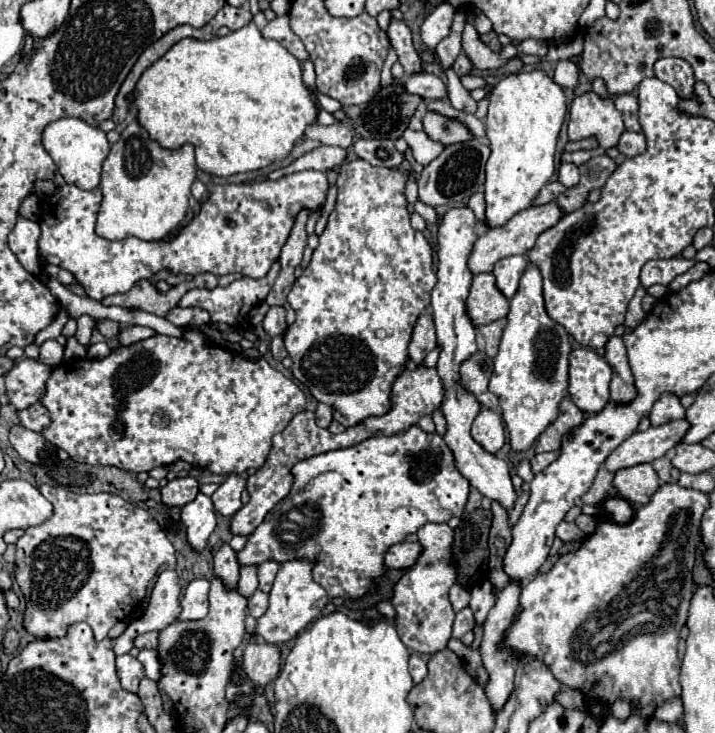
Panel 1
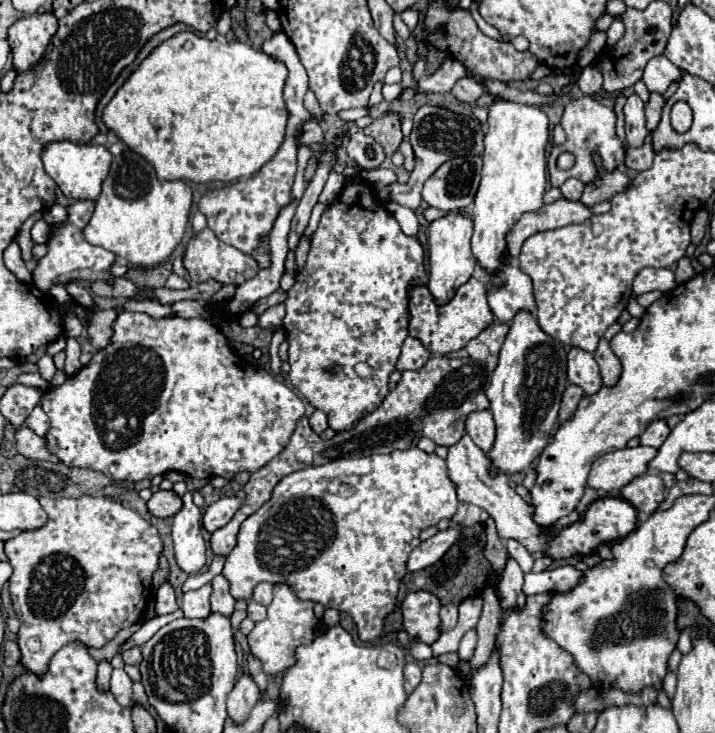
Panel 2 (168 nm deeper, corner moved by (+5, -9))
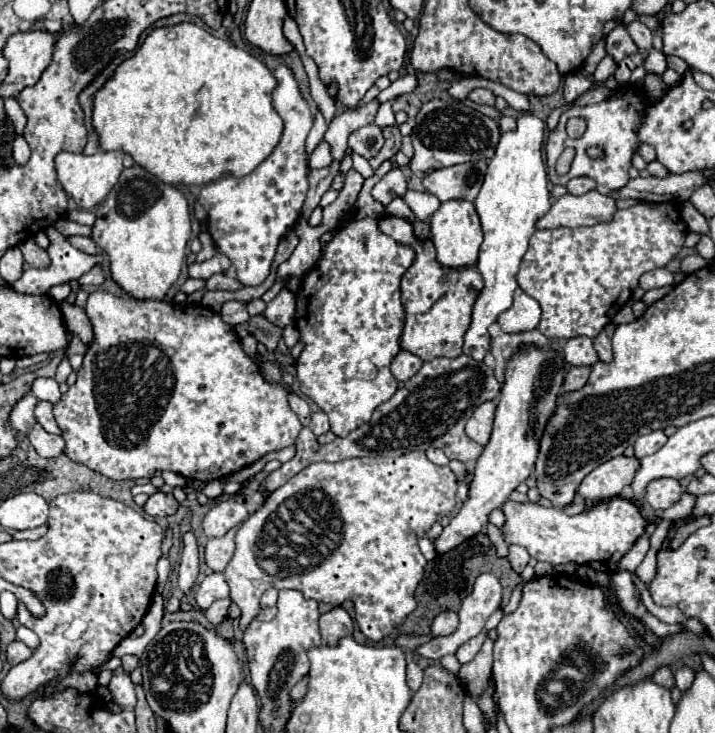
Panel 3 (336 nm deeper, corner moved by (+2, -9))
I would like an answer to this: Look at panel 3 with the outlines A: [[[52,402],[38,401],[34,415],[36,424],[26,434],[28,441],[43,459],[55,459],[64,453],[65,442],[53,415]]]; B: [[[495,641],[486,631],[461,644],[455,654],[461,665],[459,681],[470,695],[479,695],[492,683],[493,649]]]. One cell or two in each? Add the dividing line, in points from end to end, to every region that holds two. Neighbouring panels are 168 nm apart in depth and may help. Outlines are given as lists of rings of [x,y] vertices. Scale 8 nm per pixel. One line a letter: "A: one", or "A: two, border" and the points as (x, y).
A: two, border (36, 423), (48, 433), (59, 435)
B: two, border (488, 635), (483, 640), (482, 645), (472, 660), (462, 665)

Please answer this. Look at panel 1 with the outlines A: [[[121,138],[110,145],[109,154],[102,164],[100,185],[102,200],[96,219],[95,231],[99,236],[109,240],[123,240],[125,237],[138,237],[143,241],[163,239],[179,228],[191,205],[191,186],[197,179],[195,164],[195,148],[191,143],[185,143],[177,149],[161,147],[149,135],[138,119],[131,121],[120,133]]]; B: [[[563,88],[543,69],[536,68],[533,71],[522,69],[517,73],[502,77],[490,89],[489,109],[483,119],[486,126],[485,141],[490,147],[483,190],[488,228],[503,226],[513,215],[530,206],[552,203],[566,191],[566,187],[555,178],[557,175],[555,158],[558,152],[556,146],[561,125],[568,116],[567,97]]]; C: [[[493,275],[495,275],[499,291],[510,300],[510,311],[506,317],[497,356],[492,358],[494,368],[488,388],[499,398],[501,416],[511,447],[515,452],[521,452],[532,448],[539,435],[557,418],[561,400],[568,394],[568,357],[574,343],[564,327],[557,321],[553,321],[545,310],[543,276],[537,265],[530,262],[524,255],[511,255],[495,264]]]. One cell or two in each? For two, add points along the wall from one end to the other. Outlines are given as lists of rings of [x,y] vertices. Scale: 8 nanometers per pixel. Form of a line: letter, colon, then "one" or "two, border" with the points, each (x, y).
A: one
B: two, border (555, 178), (550, 179), (538, 191), (531, 201), (532, 205)
C: two, border (529, 261), (519, 281), (510, 300)

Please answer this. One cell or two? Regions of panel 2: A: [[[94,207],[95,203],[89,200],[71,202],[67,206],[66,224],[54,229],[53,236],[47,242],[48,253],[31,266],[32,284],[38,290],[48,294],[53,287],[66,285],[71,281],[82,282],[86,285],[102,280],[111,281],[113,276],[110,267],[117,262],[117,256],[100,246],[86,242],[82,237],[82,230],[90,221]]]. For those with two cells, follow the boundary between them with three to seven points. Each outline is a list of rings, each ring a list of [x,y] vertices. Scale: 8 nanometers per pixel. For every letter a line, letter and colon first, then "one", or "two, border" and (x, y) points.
A: one

